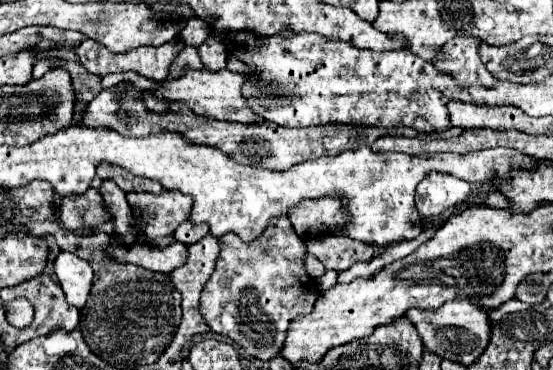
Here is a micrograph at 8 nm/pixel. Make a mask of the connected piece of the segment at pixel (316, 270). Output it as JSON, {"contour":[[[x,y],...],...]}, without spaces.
{"contour":[[[306,253],[304,269],[306,269],[306,273],[308,273],[312,279],[318,279],[318,277],[324,275],[324,271],[326,271],[326,267],[324,267],[324,265],[314,257],[314,255],[310,255],[310,253]]]}

